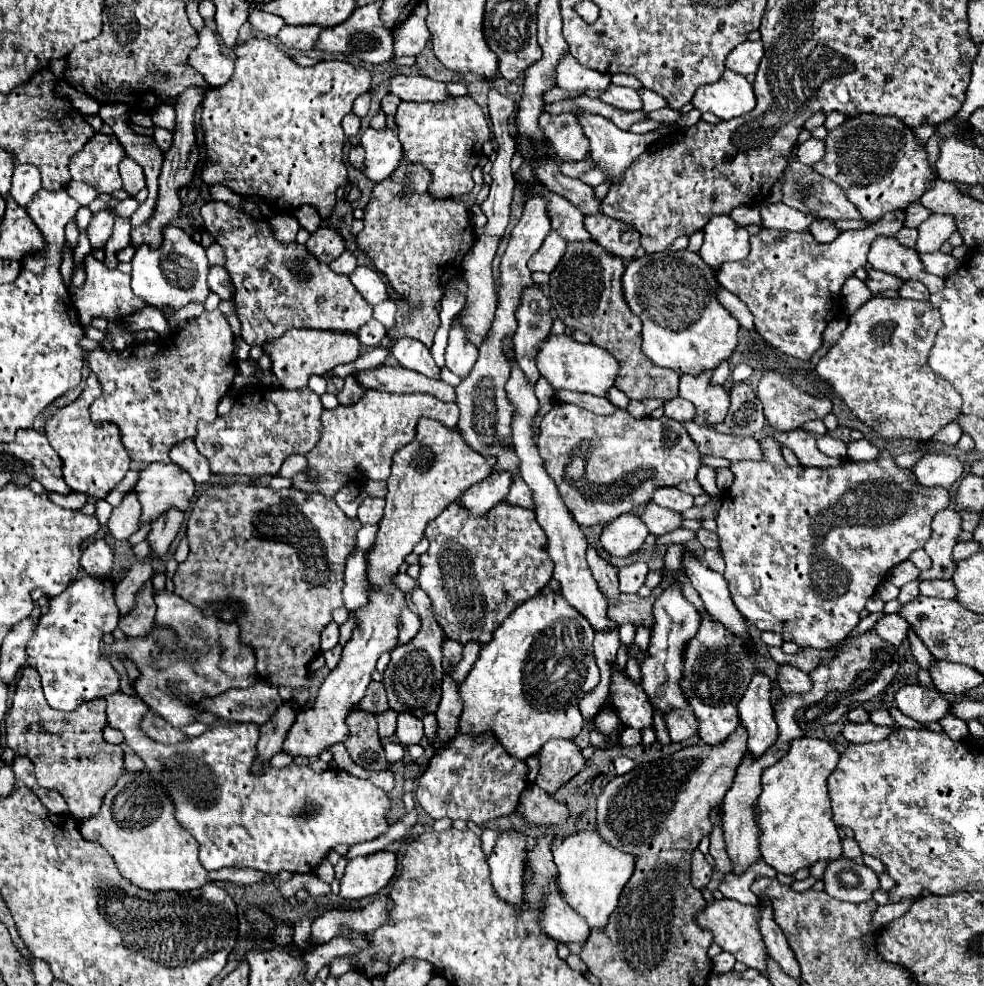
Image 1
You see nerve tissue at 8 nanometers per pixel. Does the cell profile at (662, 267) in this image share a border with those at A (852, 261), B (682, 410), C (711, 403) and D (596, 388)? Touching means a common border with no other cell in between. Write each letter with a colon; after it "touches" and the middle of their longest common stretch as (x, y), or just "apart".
A: touches (716, 277)
B: apart
C: touches (695, 375)
D: apart

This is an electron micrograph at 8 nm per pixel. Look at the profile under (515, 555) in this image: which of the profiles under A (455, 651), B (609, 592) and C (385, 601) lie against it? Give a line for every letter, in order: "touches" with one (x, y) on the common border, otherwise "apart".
A: touches (454, 640)
B: apart
C: touches (436, 517)

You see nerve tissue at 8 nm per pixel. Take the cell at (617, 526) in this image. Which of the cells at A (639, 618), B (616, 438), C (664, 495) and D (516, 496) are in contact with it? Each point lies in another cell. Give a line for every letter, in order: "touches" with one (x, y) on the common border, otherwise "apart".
A: apart
B: touches (617, 517)
C: apart
D: apart

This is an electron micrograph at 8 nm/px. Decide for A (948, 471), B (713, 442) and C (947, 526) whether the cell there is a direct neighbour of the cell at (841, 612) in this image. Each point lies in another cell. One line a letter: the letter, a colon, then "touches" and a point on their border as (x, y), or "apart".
A: touches (924, 485)
B: touches (752, 459)
C: touches (930, 526)

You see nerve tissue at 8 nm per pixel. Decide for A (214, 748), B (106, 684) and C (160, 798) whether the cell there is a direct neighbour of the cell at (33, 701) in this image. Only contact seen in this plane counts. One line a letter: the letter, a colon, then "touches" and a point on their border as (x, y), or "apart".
A: touches (106, 710)
B: touches (47, 700)
C: touches (103, 797)

